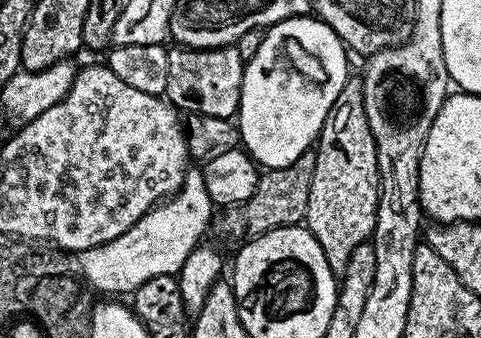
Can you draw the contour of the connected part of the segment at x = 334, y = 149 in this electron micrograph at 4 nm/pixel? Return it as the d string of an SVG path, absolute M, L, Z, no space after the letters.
M349 77L342 85L342 93L334 97L314 150L316 164L314 181L310 181L306 226L318 245L322 245L332 272L342 273L350 262L350 253L371 240L380 200L378 153L370 121L366 121L364 84L359 78Z

